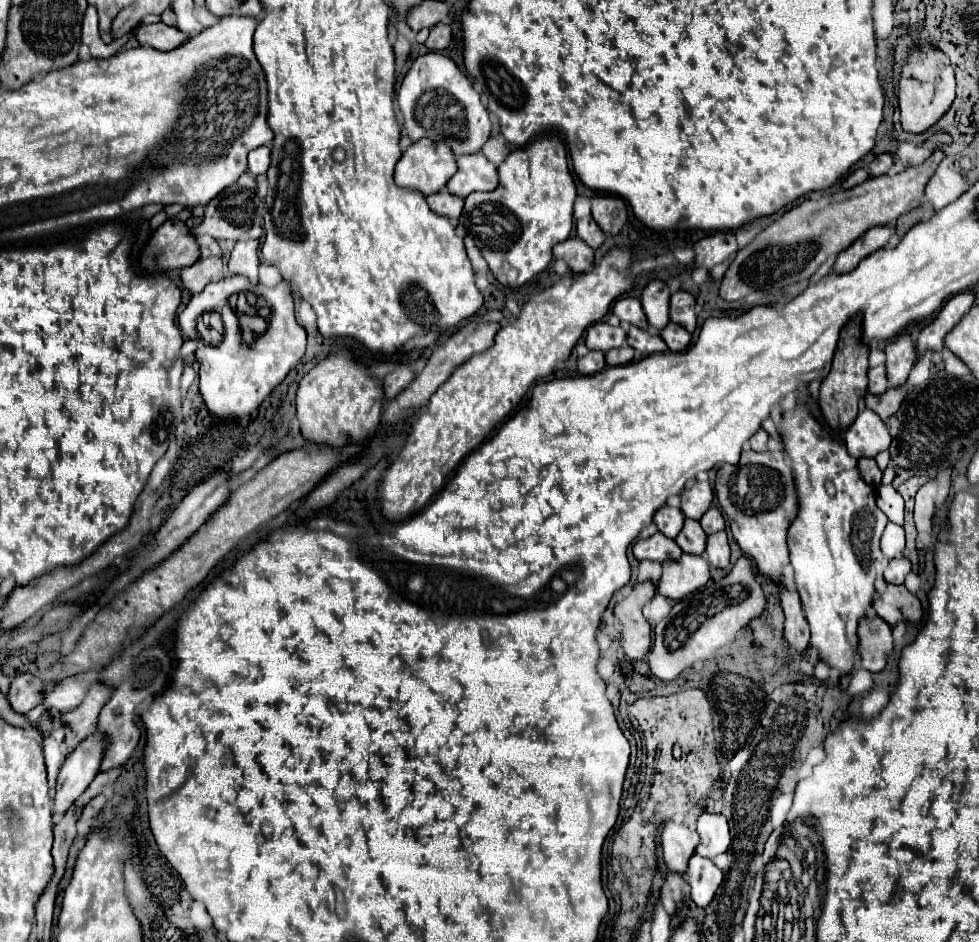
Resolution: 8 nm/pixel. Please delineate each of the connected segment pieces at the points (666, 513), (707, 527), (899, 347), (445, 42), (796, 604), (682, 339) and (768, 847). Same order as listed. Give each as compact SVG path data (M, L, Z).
M664 505L662 509L656 511L654 515L654 523L658 527L658 531L670 539L676 537L676 533L680 533L682 525L684 525L684 515L680 509L674 509L674 507L668 507Z
M716 507L708 509L708 513L704 513L704 517L700 519L700 523L702 523L702 529L704 529L708 535L718 533L718 531L722 531L722 529L726 527L724 517L722 517L722 513L720 513Z
M906 333L886 343L886 371L888 371L888 383L892 387L900 387L906 383L908 373L916 363L916 357L918 351L914 349L914 341Z
M438 23L434 29L430 29L430 37L426 39L426 47L430 51L442 51L450 45L450 39L452 39L452 29L450 25L446 23Z
M780 587L780 605L786 615L784 639L794 651L804 651L810 645L810 629L808 629L808 621L806 621L798 593L786 587Z
M670 323L666 329L662 329L660 335L662 335L664 343L668 345L668 349L674 353L680 353L680 351L688 349L688 345L690 345L690 333L686 329L682 329L680 325Z
M781 835L779 838L777 837L772 838L772 837L776 837L776 836L770 836L768 838L764 846L764 851L762 853L762 859L766 864L775 858L780 843Z

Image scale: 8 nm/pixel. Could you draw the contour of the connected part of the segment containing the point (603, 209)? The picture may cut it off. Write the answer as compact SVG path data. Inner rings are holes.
M596 195L592 197L592 217L604 233L616 235L628 217L626 203L616 195Z

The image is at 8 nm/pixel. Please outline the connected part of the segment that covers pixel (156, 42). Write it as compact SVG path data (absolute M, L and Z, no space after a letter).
M154 23L154 25L140 25L136 29L136 39L142 45L150 45L150 47L160 49L160 51L172 51L172 49L180 47L186 39L190 39L190 35L182 33L174 25Z

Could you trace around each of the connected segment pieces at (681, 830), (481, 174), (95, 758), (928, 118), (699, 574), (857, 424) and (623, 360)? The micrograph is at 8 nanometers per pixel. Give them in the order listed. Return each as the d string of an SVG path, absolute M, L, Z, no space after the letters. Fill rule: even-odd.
M672 819L664 821L660 847L664 853L664 861L668 865L668 871L676 871L684 875L688 869L688 859L694 855L696 845L698 845L696 831L690 831L686 825L676 823Z
M482 153L458 157L458 171L448 181L446 189L458 197L468 197L474 191L494 191L498 187L498 171Z
M94 733L86 741L82 741L76 747L76 751L64 761L56 781L52 815L66 813L72 807L72 803L82 795L82 791L92 783L92 779L98 775L104 745L106 745L104 737Z
M920 43L912 47L896 79L896 95L898 95L902 129L914 135L926 133L934 123L938 123L948 113L954 101L954 89L956 89L954 69L948 57L940 49L936 49L932 43Z
M682 555L676 561L662 563L662 579L658 583L658 593L680 601L698 587L704 587L710 579L708 561L696 555Z
M864 407L854 419L854 423L846 429L844 441L848 453L856 459L876 457L880 451L888 449L890 433L878 415Z
M628 345L624 347L618 347L618 349L612 349L606 353L606 363L610 367L618 367L618 365L626 365L634 359L634 349L630 349Z

